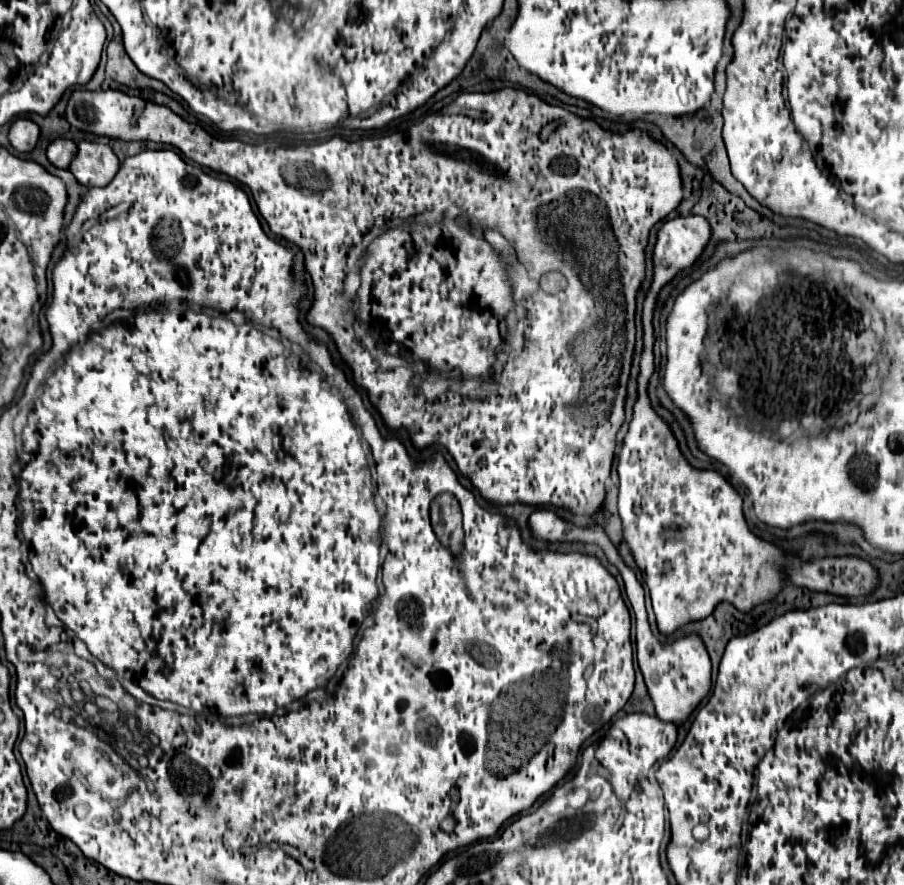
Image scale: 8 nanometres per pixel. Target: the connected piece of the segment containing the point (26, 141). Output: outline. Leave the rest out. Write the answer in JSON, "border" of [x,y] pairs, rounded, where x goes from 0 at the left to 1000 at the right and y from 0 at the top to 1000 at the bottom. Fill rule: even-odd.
{"border":[[[21,133],[12,140],[8,156],[19,172],[32,172],[43,158],[43,142],[30,133]]]}

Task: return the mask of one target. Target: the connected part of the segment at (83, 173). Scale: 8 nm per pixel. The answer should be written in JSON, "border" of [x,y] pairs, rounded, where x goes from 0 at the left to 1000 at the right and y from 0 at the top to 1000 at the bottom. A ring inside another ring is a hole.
{"border":[[[87,160],[85,174],[76,185],[76,194],[85,201],[87,208],[101,210],[118,210],[132,192],[132,181],[125,169],[116,163],[107,160]]]}

